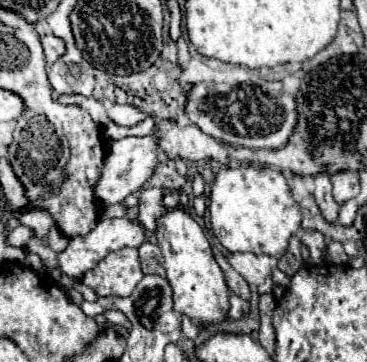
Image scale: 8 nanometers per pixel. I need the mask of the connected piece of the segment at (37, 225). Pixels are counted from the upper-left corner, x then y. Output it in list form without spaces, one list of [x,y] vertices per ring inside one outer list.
[[[44,209],[24,211],[18,215],[18,219],[20,219],[20,225],[30,227],[38,239],[46,239],[48,231],[54,227],[54,221],[48,217],[48,213],[44,213]]]

